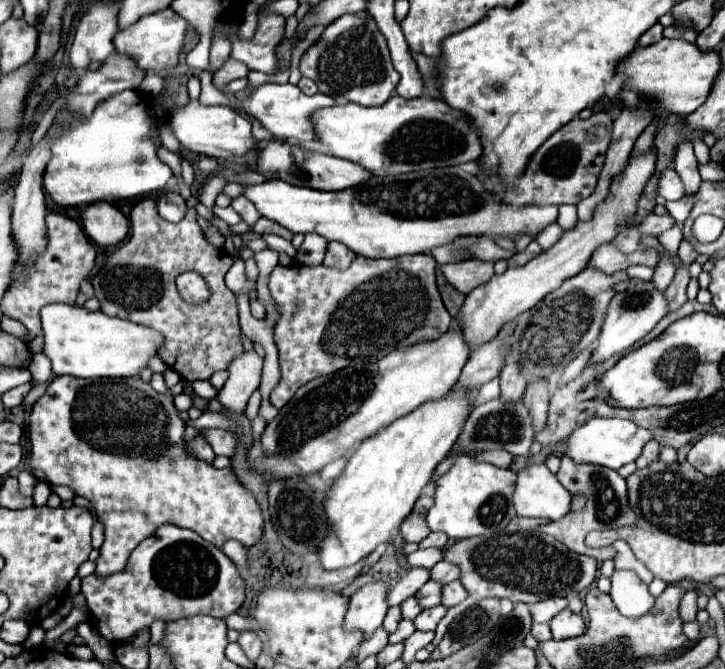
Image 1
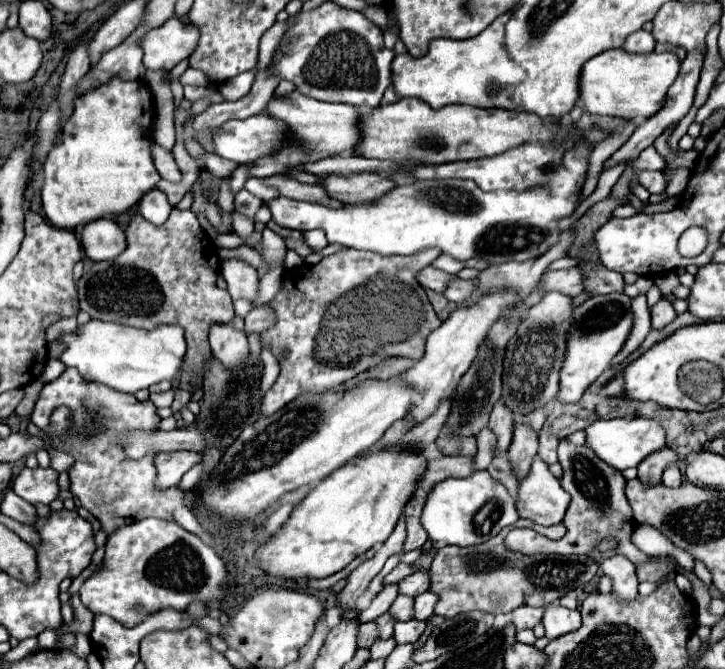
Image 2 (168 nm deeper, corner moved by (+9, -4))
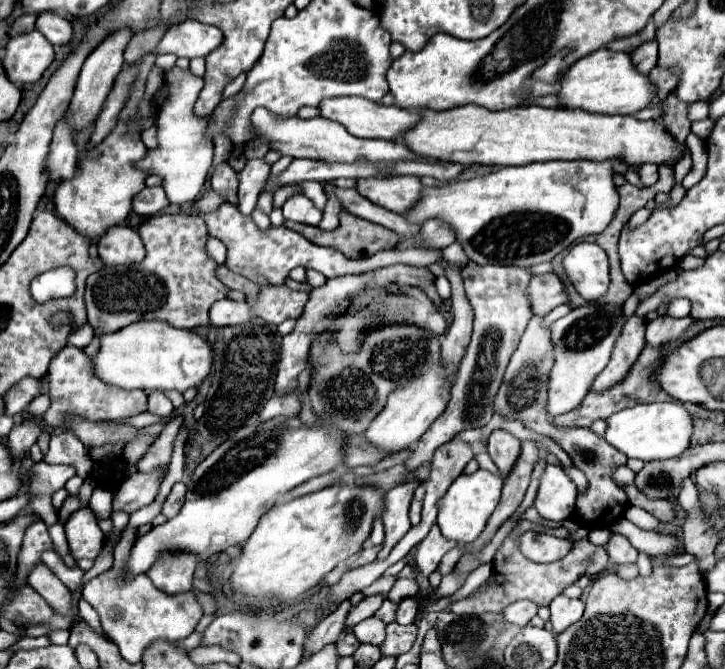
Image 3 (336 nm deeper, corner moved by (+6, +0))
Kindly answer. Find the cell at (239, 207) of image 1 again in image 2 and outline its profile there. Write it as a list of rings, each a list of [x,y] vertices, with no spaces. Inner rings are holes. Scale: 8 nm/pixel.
[[[240,190],[236,194],[236,210],[246,214],[248,218],[254,218],[254,214],[260,210],[260,206],[262,206],[262,200],[256,198],[254,194],[250,194],[248,190]]]

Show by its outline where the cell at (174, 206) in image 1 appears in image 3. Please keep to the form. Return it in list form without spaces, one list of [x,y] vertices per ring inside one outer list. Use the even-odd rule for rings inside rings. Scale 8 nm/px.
[[[161,186],[145,188],[133,198],[133,212],[137,212],[139,216],[155,216],[167,206],[169,206],[167,194],[163,194]]]

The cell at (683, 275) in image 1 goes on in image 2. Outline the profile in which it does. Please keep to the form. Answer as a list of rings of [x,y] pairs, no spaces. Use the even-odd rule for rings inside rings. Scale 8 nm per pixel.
[[[664,298],[652,308],[652,328],[654,330],[662,330],[674,318],[676,318],[676,312],[672,310],[672,302],[668,302]]]

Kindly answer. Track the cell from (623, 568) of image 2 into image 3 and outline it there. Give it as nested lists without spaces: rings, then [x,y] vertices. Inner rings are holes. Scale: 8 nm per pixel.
[[[613,534],[607,544],[607,554],[615,564],[635,564],[637,562],[637,550],[631,546],[631,542],[623,534]]]

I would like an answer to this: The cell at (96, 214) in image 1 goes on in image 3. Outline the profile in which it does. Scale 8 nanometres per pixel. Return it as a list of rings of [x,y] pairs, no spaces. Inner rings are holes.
[[[123,224],[113,226],[107,230],[107,234],[103,234],[103,238],[97,242],[97,250],[103,264],[109,266],[129,266],[141,262],[145,256],[145,248],[137,230]]]

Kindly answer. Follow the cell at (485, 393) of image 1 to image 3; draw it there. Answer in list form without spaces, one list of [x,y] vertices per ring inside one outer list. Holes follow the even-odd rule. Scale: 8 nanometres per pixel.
[[[477,470],[473,474],[459,474],[459,478],[455,478],[455,482],[449,486],[447,494],[439,500],[437,526],[441,534],[459,544],[475,542],[475,538],[479,538],[479,534],[485,530],[489,516],[499,504],[501,488],[503,488],[503,478],[487,470]]]

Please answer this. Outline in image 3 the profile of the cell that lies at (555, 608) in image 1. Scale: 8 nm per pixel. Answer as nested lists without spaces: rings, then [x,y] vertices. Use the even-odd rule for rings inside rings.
[[[519,600],[519,602],[513,602],[511,606],[507,606],[507,610],[503,610],[503,616],[509,620],[509,622],[515,622],[519,626],[527,626],[529,620],[533,616],[537,616],[537,606],[533,602],[527,602],[527,600]]]

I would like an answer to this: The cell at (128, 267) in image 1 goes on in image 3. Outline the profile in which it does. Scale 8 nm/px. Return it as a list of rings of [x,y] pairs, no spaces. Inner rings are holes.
[[[161,214],[151,216],[141,222],[137,228],[141,240],[145,242],[145,258],[135,266],[105,266],[99,272],[87,278],[85,288],[85,304],[87,304],[87,318],[93,326],[95,334],[115,332],[127,324],[139,320],[165,320],[175,326],[187,326],[195,330],[197,326],[209,326],[209,308],[213,302],[227,298],[229,288],[217,278],[217,262],[207,254],[205,244],[209,240],[207,226],[199,214]]]

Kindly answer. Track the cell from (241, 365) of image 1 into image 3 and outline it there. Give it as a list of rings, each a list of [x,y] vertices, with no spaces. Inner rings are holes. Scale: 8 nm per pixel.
[[[219,300],[211,306],[211,324],[215,328],[225,328],[225,326],[243,326],[251,320],[251,312],[245,302],[235,302],[235,300]]]

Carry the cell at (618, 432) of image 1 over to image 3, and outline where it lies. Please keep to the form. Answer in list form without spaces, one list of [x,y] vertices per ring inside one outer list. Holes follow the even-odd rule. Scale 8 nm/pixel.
[[[659,402],[659,404],[637,404],[633,408],[609,416],[603,438],[619,452],[623,452],[627,458],[639,458],[647,462],[679,456],[683,450],[689,448],[691,430],[693,430],[691,414],[683,408],[683,404]]]

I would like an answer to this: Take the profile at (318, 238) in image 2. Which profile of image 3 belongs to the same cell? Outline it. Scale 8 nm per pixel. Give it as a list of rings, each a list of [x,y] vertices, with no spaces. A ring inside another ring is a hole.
[[[325,184],[323,186],[325,188],[325,194],[327,194],[327,206],[325,206],[325,210],[323,210],[323,220],[319,222],[319,228],[321,230],[335,230],[337,226],[339,226],[339,212],[341,212],[341,206],[339,206],[339,202],[337,202],[337,198],[333,198],[333,188],[335,186],[331,186],[331,184]]]

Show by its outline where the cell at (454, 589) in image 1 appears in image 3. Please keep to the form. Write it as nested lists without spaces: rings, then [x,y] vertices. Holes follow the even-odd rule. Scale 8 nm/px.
[[[419,596],[405,598],[397,610],[397,622],[399,624],[413,624],[417,620],[419,610],[421,610],[421,598]]]

